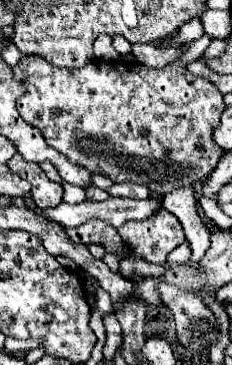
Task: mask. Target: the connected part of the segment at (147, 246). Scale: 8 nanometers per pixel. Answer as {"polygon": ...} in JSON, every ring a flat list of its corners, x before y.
{"polygon":[[160,210,148,220,130,220,118,228,118,234,142,260,160,266,186,240,178,218,168,210]]}

